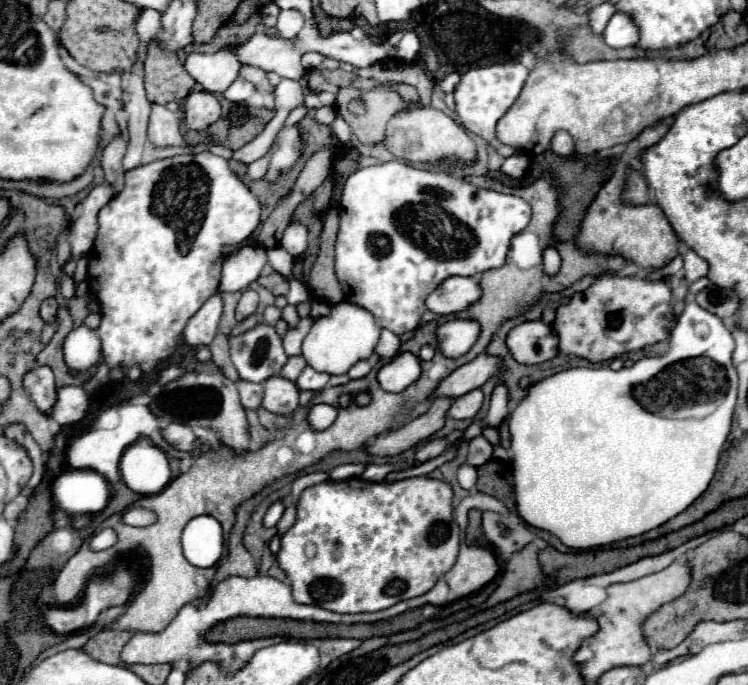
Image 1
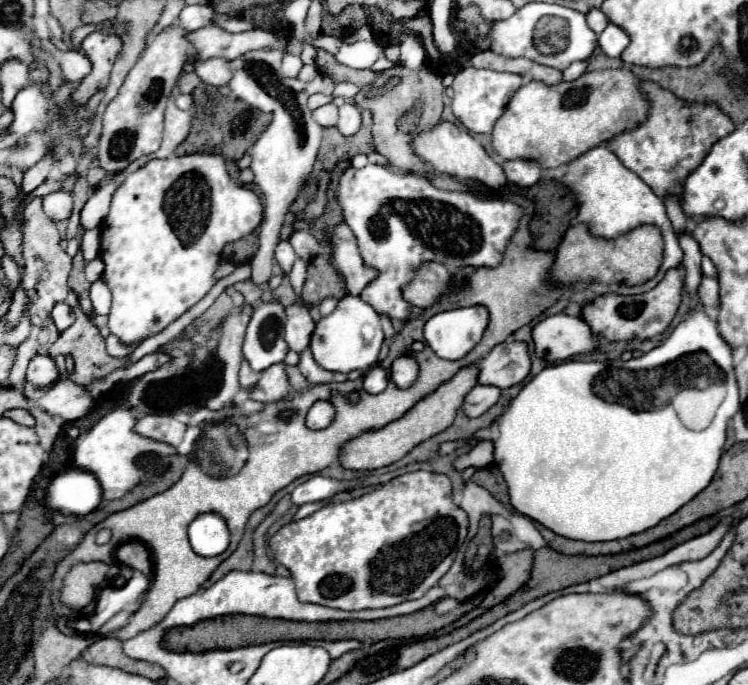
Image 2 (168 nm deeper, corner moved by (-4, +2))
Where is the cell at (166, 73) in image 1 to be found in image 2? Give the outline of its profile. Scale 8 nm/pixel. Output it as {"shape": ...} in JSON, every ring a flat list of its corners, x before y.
{"shape":[[183,72,183,74,179,76,179,80,177,80,177,88,179,88,181,94,191,94,193,88,195,88,199,82,201,82,201,80,199,80,197,74,193,74,193,72,191,72,191,74,185,74,185,72]]}

